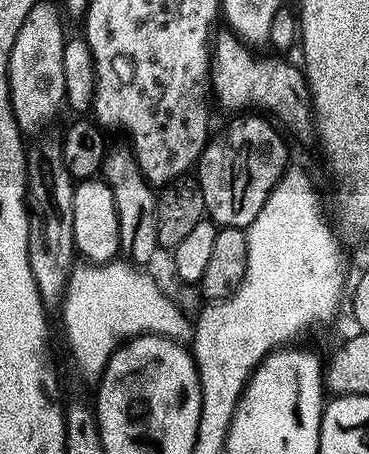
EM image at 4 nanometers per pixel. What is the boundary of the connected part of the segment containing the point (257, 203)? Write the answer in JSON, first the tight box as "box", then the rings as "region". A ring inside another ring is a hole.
{"box":[196,114,291,229],"region":[[[250,114],[235,115],[238,117],[207,143],[196,165],[209,219],[223,228],[249,229],[291,163],[285,138],[265,120],[267,117],[246,115]]]}

